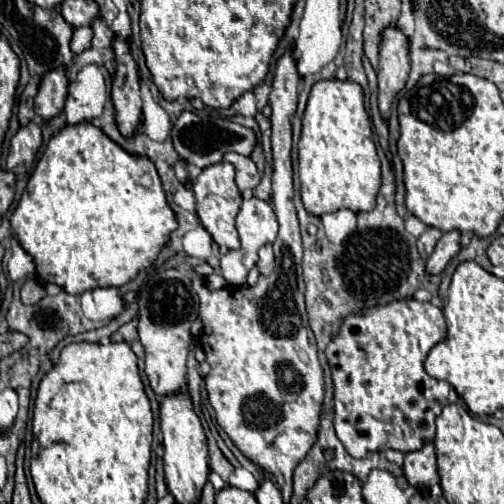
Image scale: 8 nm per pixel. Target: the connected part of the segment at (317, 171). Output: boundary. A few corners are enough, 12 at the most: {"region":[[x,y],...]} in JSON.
{"region":[[359,83],[311,87],[299,139],[313,215],[373,209],[381,163]]}

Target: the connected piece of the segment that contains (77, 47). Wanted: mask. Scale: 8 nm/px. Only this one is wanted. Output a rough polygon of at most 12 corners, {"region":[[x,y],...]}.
{"region":[[77,27],[71,41],[75,53],[91,45],[93,29]]}

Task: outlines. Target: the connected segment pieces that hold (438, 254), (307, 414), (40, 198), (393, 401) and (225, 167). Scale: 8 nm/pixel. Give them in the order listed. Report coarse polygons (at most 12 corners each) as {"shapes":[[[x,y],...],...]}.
{"shapes":[[[459,231],[443,233],[425,273],[441,275],[459,253]],[[297,67],[271,91],[275,271],[205,287],[219,427],[289,503],[325,397],[293,205]],[[91,121],[15,211],[43,283],[121,287],[177,217],[151,159]],[[441,309],[345,317],[327,347],[353,457],[419,451],[451,385],[423,361]],[[219,161],[191,181],[197,217],[223,249],[237,249],[241,193]]]}

